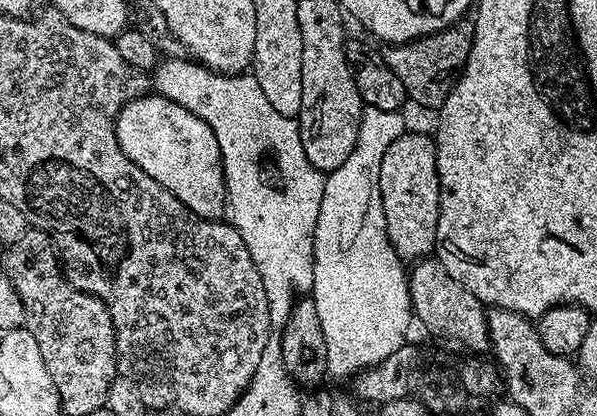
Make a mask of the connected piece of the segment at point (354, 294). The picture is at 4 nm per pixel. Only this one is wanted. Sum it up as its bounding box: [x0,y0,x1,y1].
[312,106,412,379]

